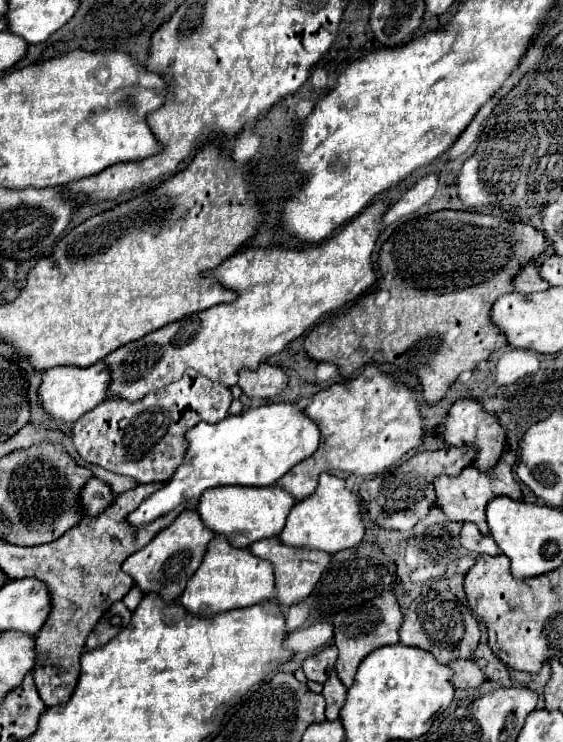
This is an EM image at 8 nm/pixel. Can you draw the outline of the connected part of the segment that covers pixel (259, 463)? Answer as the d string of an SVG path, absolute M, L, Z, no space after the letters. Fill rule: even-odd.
M268 404L250 408L236 416L226 416L218 424L206 424L200 422L192 430L188 430L186 436L186 454L182 464L176 468L176 472L164 482L160 490L156 490L152 496L148 496L126 520L134 528L142 528L144 524L154 522L160 516L166 516L168 512L176 510L178 506L184 506L184 510L192 510L198 506L200 496L204 490L216 488L216 486L272 486L284 472L288 472L292 466L308 458L316 452L320 442L320 430L318 426L304 416L302 410L298 410L294 404Z

